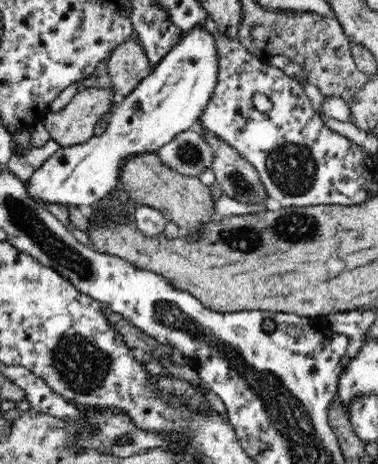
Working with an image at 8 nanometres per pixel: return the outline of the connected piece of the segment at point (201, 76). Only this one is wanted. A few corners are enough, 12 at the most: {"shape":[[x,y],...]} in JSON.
{"shape":[[210,22],[191,30],[83,144],[25,184],[43,204],[104,202],[129,155],[198,128],[217,84]]}

